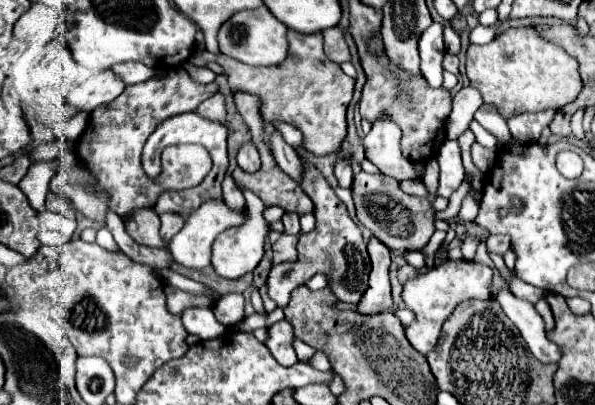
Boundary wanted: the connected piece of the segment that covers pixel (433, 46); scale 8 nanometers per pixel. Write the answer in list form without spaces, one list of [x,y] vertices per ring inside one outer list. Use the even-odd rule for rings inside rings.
[[[434,22],[430,28],[426,28],[424,34],[420,36],[418,48],[420,48],[420,60],[422,60],[420,64],[422,76],[428,80],[432,88],[440,88],[442,72],[444,72],[442,58],[446,54],[446,48],[442,42],[442,26]]]

